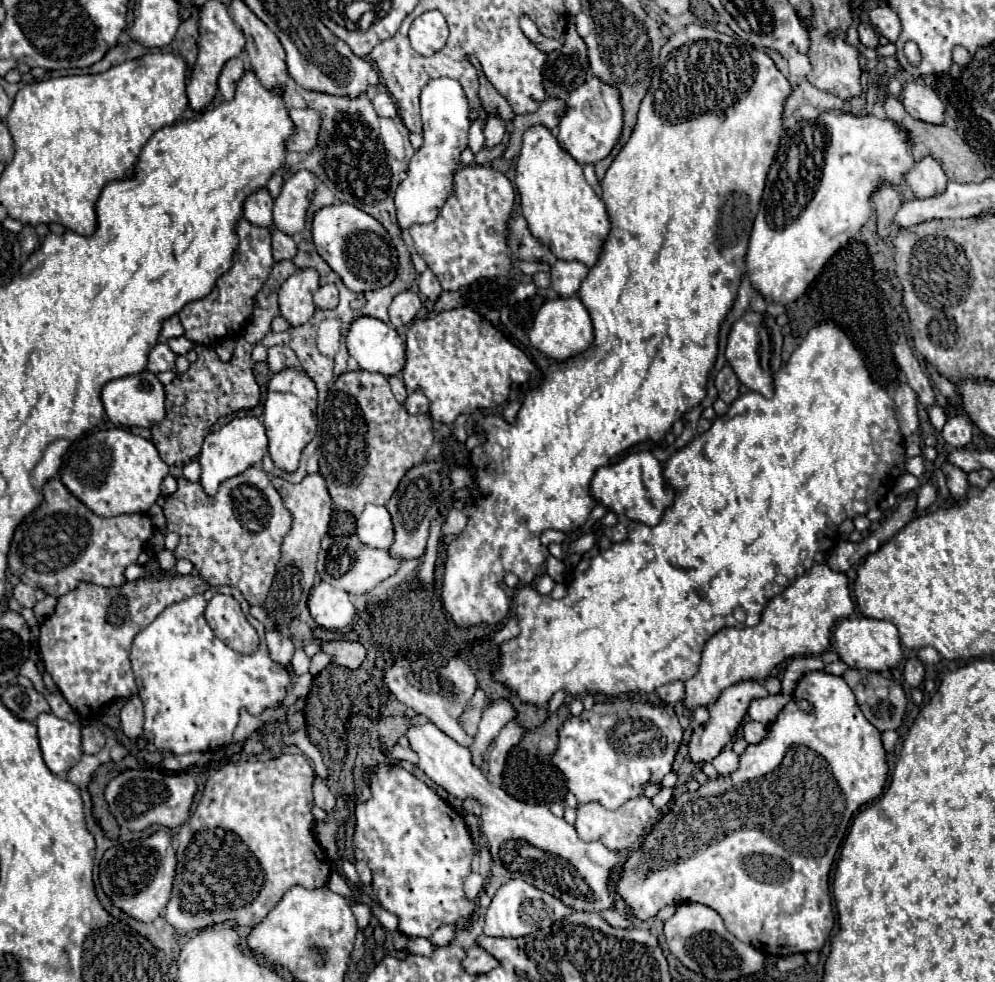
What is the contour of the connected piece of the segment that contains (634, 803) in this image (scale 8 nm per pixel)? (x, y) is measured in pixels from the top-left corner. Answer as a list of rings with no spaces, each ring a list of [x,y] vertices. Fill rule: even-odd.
[[[636,797],[618,807],[616,811],[604,809],[600,803],[586,803],[578,805],[578,819],[576,819],[576,831],[580,839],[584,841],[600,841],[608,849],[634,849],[644,835],[644,829],[648,829],[654,821],[660,819],[660,811],[652,805],[650,799],[646,797]]]

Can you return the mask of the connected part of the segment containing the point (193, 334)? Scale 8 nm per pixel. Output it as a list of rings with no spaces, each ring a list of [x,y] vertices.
[[[240,219],[236,233],[240,237],[240,243],[238,243],[238,251],[234,253],[234,267],[216,281],[210,295],[202,297],[198,301],[186,303],[182,307],[182,311],[178,313],[180,321],[186,329],[184,335],[192,343],[210,345],[212,341],[218,343],[226,337],[238,337],[242,333],[246,321],[252,317],[256,293],[268,279],[270,267],[274,263],[272,249],[270,249],[270,229],[262,229],[262,227],[248,223],[246,219]]]

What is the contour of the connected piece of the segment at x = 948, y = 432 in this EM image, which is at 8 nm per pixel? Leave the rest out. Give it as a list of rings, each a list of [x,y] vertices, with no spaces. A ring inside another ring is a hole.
[[[956,415],[946,421],[942,429],[942,437],[952,447],[966,447],[972,439],[972,423],[964,415]]]

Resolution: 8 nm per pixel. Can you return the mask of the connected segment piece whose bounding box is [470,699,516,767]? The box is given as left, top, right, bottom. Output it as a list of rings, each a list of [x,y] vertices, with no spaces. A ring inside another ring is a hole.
[[[496,699],[490,703],[490,707],[482,713],[482,719],[480,719],[480,725],[478,725],[478,733],[474,737],[474,743],[472,743],[472,757],[474,757],[474,763],[480,767],[482,761],[484,761],[484,753],[488,751],[490,743],[498,737],[500,729],[516,715],[516,709],[514,705],[508,701],[508,699]]]

